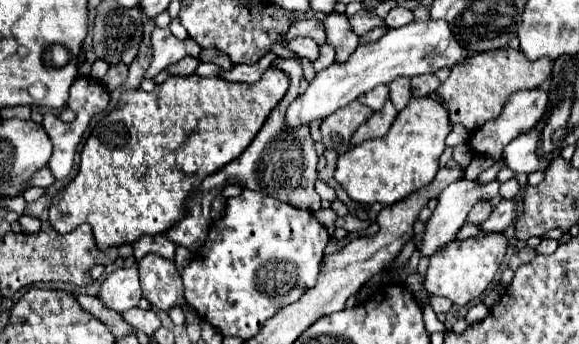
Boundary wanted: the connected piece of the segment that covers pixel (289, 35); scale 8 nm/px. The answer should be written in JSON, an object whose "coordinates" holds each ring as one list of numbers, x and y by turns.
{"coordinates":[[307,19,307,21,299,21,299,23,293,23,289,27,289,31,285,33,285,39,291,41,295,37,311,37,315,39,319,45,325,45,325,29,323,29,323,23,317,21,317,19]]}

